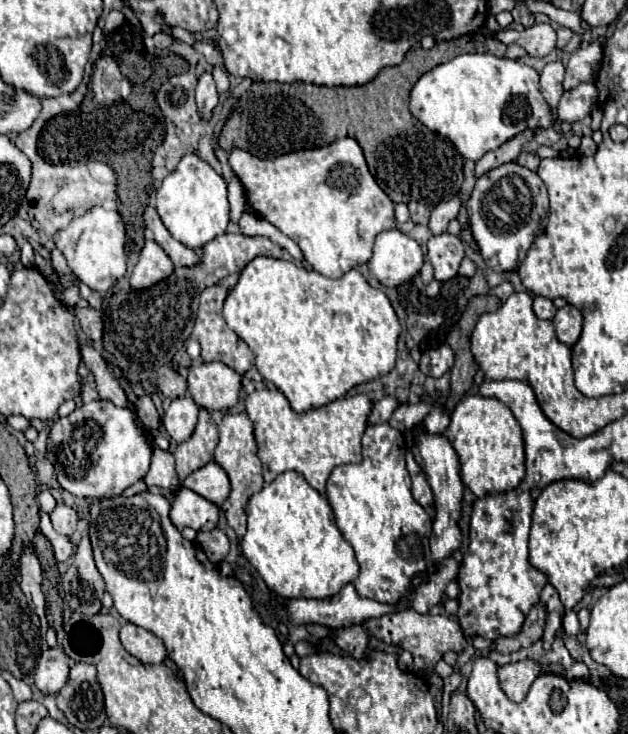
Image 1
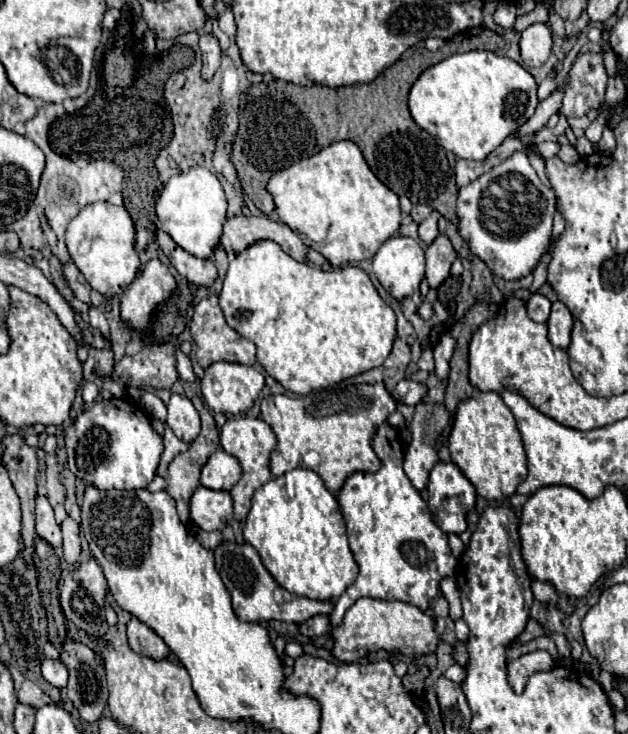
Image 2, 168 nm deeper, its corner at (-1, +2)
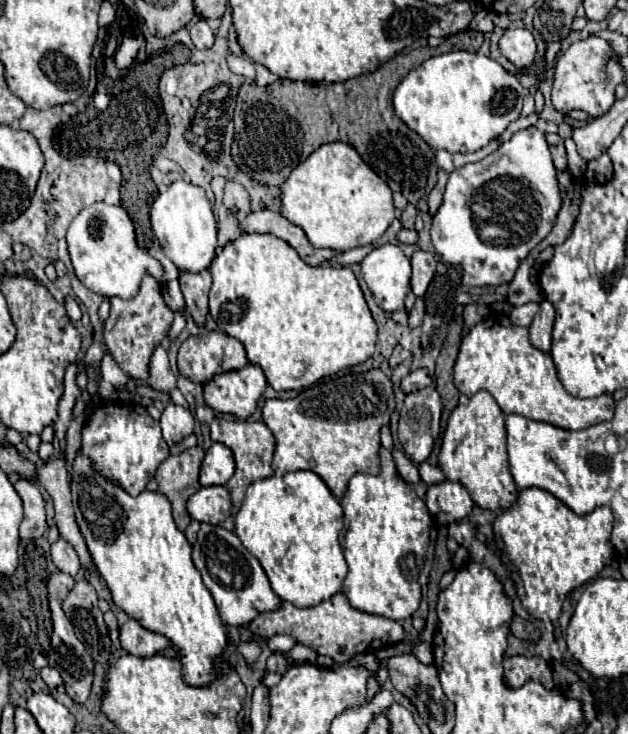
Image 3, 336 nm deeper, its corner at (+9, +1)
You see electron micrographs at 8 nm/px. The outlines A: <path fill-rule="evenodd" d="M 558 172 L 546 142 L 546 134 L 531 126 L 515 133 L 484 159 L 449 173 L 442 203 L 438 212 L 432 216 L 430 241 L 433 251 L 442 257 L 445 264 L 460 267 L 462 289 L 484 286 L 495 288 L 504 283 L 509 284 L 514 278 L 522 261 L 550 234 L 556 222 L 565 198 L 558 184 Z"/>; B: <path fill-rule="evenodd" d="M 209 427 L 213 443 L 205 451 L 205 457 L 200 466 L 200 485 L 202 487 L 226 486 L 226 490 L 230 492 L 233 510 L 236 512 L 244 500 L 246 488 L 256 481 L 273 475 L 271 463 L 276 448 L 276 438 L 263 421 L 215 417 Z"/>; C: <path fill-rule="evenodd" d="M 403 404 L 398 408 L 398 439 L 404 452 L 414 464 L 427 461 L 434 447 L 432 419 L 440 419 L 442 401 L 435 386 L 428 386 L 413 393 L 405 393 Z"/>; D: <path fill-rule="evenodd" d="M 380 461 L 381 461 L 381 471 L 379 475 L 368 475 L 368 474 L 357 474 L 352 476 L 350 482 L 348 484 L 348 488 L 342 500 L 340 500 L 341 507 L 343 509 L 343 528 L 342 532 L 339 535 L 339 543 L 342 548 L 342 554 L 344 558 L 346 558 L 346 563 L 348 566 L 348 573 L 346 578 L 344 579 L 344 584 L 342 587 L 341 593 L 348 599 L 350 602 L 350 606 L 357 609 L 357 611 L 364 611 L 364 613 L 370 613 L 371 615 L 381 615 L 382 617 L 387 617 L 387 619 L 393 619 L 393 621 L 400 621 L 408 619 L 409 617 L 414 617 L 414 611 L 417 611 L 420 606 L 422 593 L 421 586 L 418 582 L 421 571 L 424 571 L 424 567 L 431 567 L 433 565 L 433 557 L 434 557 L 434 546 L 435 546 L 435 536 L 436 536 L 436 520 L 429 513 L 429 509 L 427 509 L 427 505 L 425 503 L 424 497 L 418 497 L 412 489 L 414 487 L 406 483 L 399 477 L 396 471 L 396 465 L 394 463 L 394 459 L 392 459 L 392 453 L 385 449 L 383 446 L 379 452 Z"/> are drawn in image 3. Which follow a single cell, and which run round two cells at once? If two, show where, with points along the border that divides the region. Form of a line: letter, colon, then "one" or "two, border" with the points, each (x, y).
A: one
B: two, border (213, 442), (223, 442), (230, 449), (234, 459), (234, 471), (225, 485)
C: one
D: one

